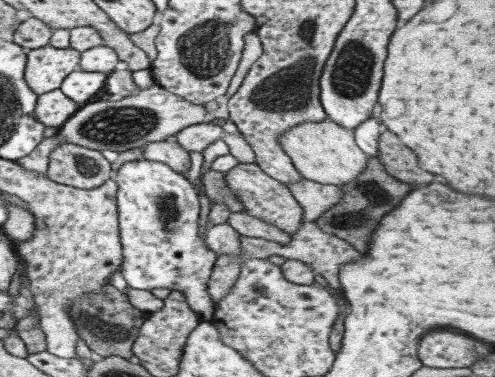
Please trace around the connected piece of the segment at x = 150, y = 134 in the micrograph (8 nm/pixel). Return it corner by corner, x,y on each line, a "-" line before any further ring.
153,84
134,96
115,100
98,100
80,107
52,137
44,138
33,153
20,159
17,164
25,170
45,175
48,172
49,155
64,142
83,146
103,153
105,150
121,153
133,148
144,148
144,159
163,162
174,171
186,174
190,170
190,155
173,137
184,128
206,122
206,108
172,94

